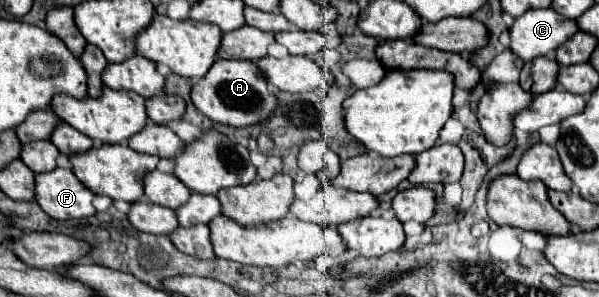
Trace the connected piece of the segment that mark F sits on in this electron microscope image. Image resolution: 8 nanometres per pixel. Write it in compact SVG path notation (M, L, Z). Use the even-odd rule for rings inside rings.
M71 169L35 175L35 201L53 219L83 219L95 213L91 193Z

